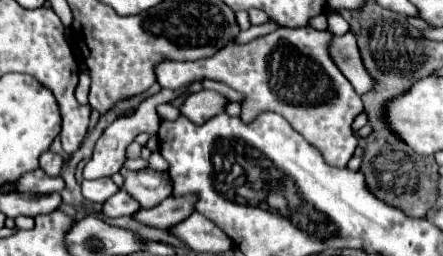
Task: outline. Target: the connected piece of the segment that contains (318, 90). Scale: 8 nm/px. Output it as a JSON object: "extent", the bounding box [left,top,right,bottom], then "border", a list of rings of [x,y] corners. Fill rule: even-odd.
{"extent":[156,27,362,169],"border":[[[278,27],[274,33],[258,37],[250,43],[226,45],[226,49],[220,49],[210,59],[184,61],[184,63],[166,61],[156,69],[156,81],[166,89],[182,89],[194,81],[204,81],[204,79],[226,83],[228,87],[232,87],[234,91],[244,95],[244,99],[240,103],[242,105],[240,119],[244,123],[250,123],[260,111],[274,111],[274,113],[282,115],[310,145],[314,145],[322,153],[322,157],[328,165],[344,169],[358,145],[356,135],[352,133],[350,125],[362,113],[362,99],[352,89],[350,81],[340,73],[340,69],[330,59],[330,53],[328,53],[330,37],[332,37],[330,31],[318,31],[312,27],[298,27],[298,29]]]}

